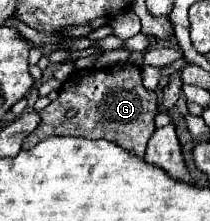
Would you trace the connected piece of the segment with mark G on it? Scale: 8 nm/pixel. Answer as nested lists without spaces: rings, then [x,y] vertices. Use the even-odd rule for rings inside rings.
[[[117,63],[105,69],[75,71],[59,91],[59,97],[49,103],[41,115],[41,125],[25,137],[23,149],[35,147],[39,141],[53,135],[75,135],[85,139],[109,139],[129,149],[135,155],[143,155],[149,137],[155,131],[157,93],[151,93],[141,83],[141,67],[135,63]],[[75,109],[75,117],[67,117],[67,111]]]

